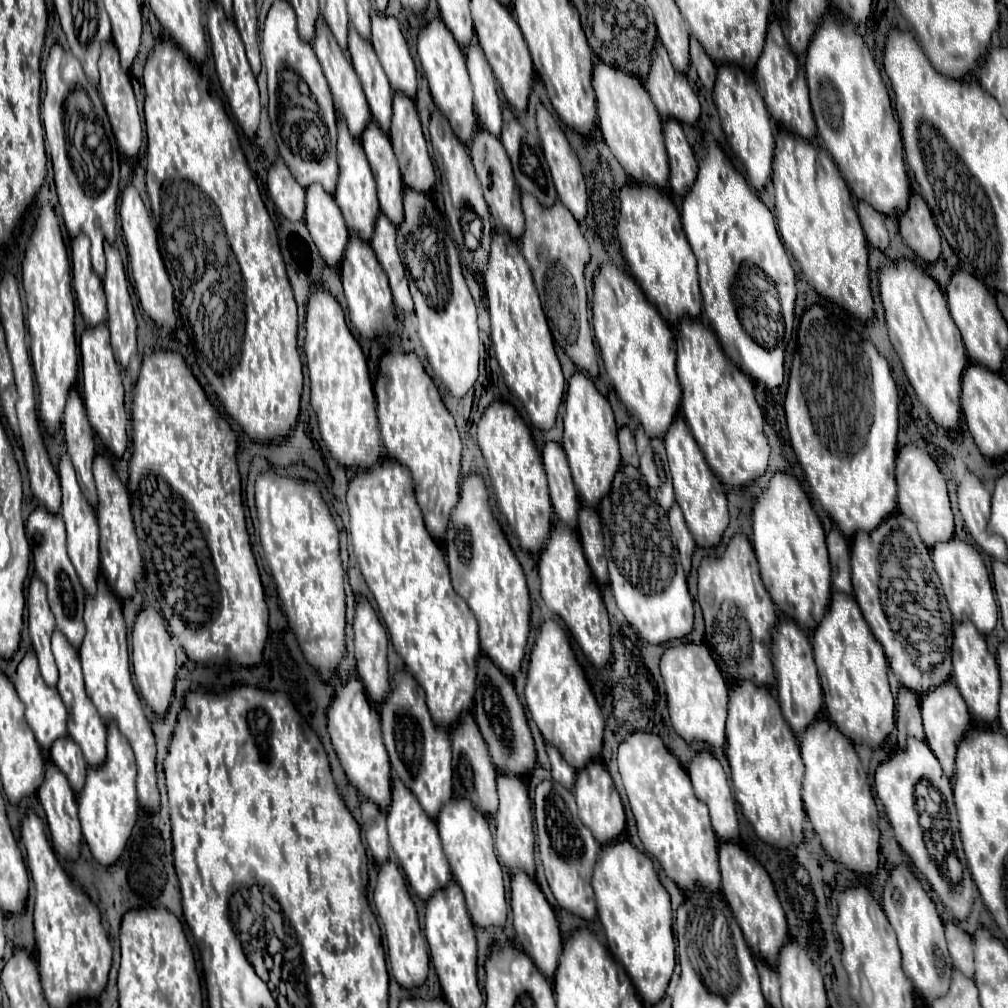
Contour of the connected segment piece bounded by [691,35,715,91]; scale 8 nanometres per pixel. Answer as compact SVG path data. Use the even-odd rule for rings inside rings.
M691 35L691 61L693 61L693 65L695 65L697 73L699 73L699 79L705 85L705 89L711 91L713 83L715 83L715 63L705 53L705 49L695 39L695 35Z

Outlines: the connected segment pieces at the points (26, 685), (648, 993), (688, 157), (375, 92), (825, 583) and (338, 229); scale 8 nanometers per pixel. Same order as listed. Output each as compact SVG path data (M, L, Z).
M25 655L23 661L19 663L15 689L17 689L17 695L21 697L21 701L25 705L25 719L29 723L29 727L33 729L37 743L47 753L49 745L53 745L53 741L57 741L57 737L65 737L67 735L67 709L65 709L57 689L45 685L45 681L41 677L41 671L39 671L37 655Z
M627 837L605 845L593 869L597 913L607 935L607 947L623 963L645 1003L659 1003L675 967L675 939L669 893L659 881L653 861Z
M669 117L665 121L663 131L665 131L665 145L667 145L667 153L669 153L669 167L671 167L669 185L671 185L673 193L683 195L697 177L697 161L695 161L689 141L683 133L683 127L677 119Z
M353 25L349 27L349 55L361 79L373 119L381 125L381 129L389 131L389 121L393 115L393 93L389 79L381 67L379 57L375 55L371 41L363 39Z
M775 473L769 481L769 487L757 497L753 505L753 549L759 561L761 579L773 597L775 605L793 617L801 627L815 627L821 621L829 595L831 595L831 565L827 555L825 531L819 517L813 511L813 505L803 489L803 485L789 473Z
M311 185L307 189L305 201L305 223L307 229L329 267L341 263L349 241L349 229L341 217L341 209L333 201L333 195L327 193L321 185Z

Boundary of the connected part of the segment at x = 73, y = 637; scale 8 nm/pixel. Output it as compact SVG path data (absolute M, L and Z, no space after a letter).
M45 507L35 509L27 519L27 535L31 535L31 551L35 561L35 573L45 581L47 593L49 593L49 607L53 609L57 629L69 639L69 643L79 649L83 637L85 637L85 625L83 625L83 599L85 589L75 573L75 567L71 559L67 557L65 549L65 523L61 515L49 513Z

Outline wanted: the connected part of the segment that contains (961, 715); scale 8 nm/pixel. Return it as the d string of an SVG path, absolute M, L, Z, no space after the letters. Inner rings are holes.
M947 681L947 683L935 687L933 691L929 691L921 699L921 711L923 711L923 725L925 725L927 745L933 749L935 757L939 759L945 775L951 777L955 773L957 741L961 739L961 733L965 733L965 729L969 729L969 723L971 723L971 715L969 715L969 709L965 705L965 699L961 697L961 693L957 693L957 685L953 681Z

